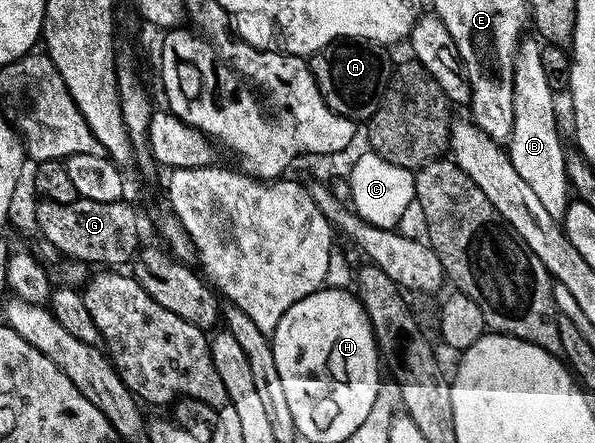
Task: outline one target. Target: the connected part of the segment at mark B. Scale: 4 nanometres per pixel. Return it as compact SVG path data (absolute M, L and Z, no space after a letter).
M521 39L514 58L514 126L506 141L506 151L514 170L530 185L530 190L542 201L542 207L557 218L563 217L570 203L570 185L566 174L566 147L560 141L560 132L556 129L556 100L550 82L546 82L546 70L542 67L542 44L539 39Z

